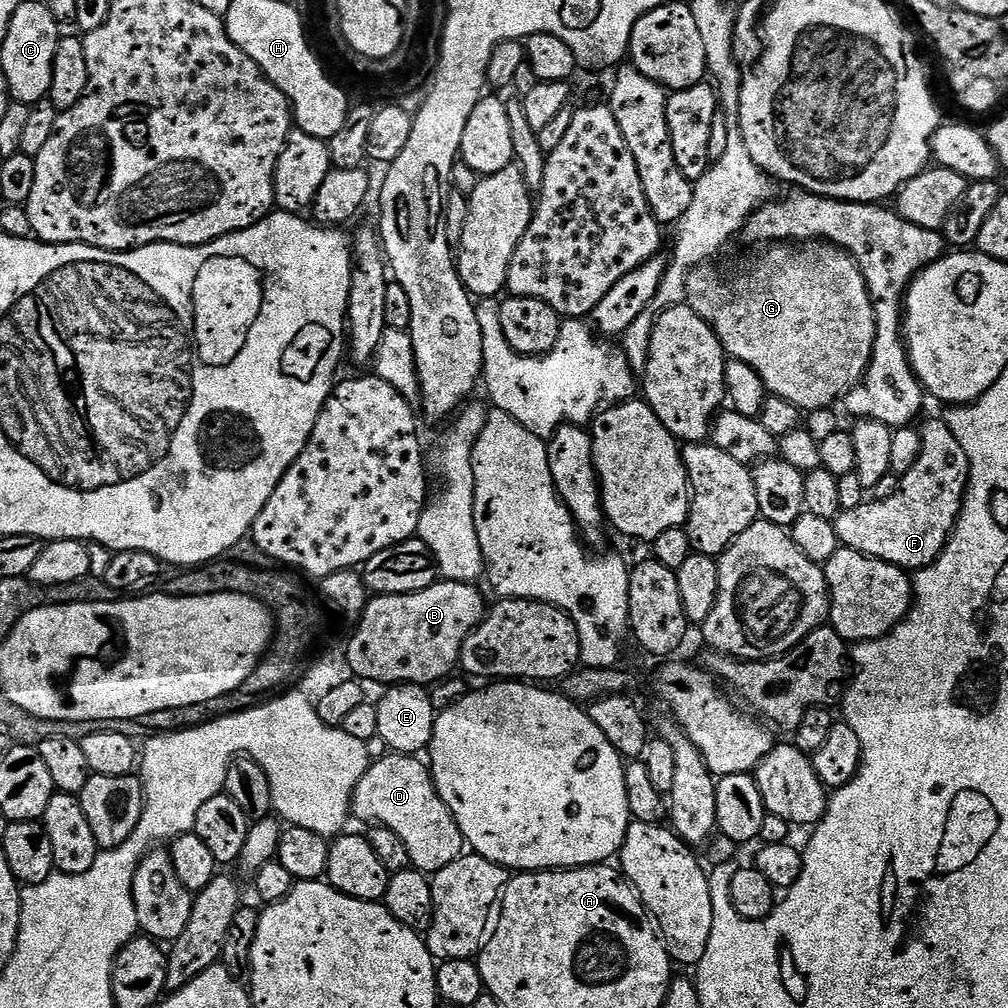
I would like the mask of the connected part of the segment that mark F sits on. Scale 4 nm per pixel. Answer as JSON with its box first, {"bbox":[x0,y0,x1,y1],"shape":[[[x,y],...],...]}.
{"bbox":[834,418,968,570],"shape":[[[942,418],[922,424],[920,437],[922,450],[918,454],[918,462],[914,462],[914,466],[910,466],[910,470],[899,477],[900,488],[894,498],[887,498],[886,501],[873,499],[854,510],[844,510],[834,521],[843,547],[858,554],[873,556],[882,562],[890,562],[905,570],[925,568],[940,557],[942,550],[948,545],[948,537],[956,529],[956,519],[959,518],[960,511],[964,509],[964,496],[968,492],[968,459]]]}

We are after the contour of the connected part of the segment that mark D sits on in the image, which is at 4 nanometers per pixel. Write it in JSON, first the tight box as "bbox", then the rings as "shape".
{"bbox":[351,754,466,874],"shape":[[[389,754],[381,760],[371,761],[366,774],[362,774],[352,795],[351,815],[355,819],[357,816],[360,820],[369,820],[367,822],[369,825],[394,830],[394,834],[398,834],[398,838],[402,838],[406,850],[410,850],[412,867],[418,872],[434,874],[438,870],[450,866],[450,862],[454,862],[459,856],[465,855],[466,841],[462,830],[452,817],[452,812],[446,806],[446,802],[442,802],[442,798],[436,793],[436,783],[432,781],[429,765],[425,761],[423,764],[416,756]]]}

